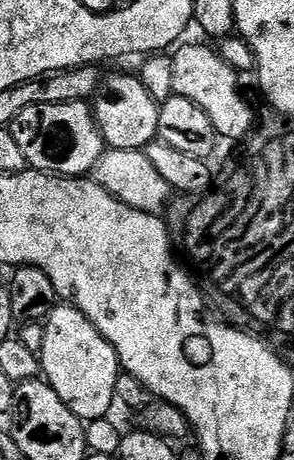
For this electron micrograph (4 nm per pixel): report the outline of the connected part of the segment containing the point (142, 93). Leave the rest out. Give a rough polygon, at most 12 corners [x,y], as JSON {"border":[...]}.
{"border":[[137,74],[92,96],[102,142],[140,151],[158,139],[159,106]]}

